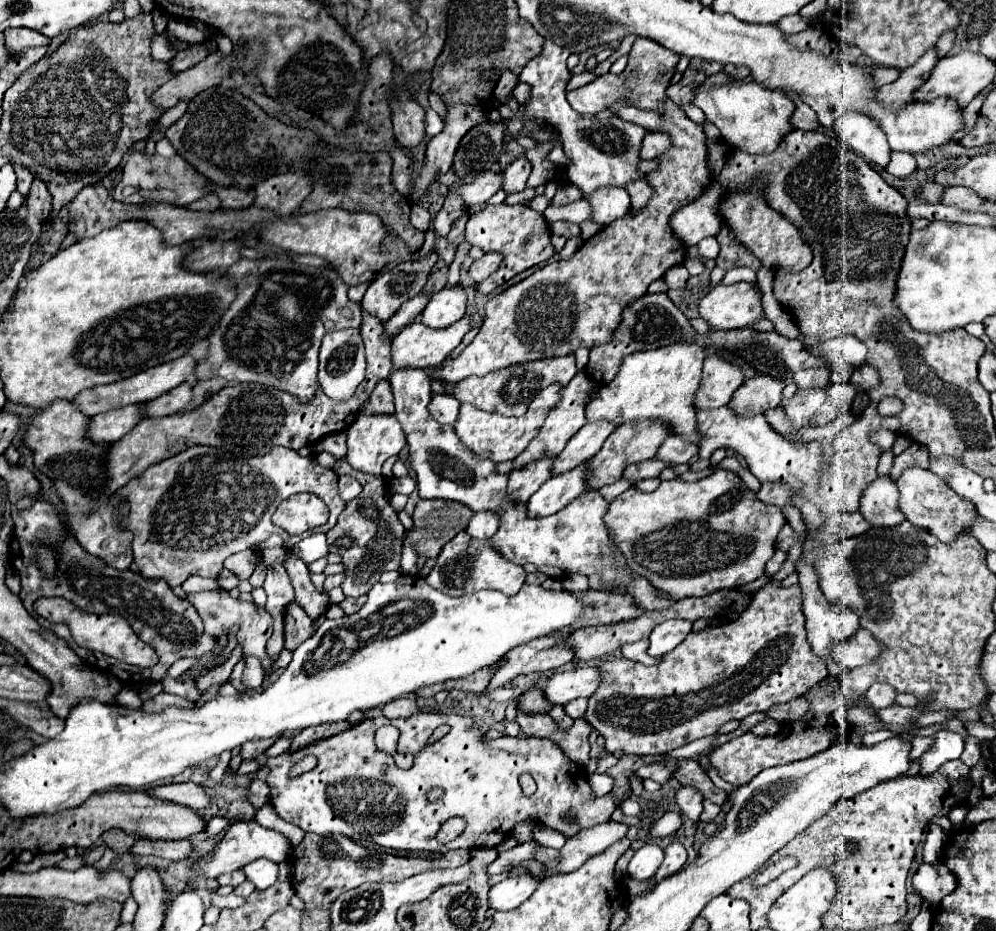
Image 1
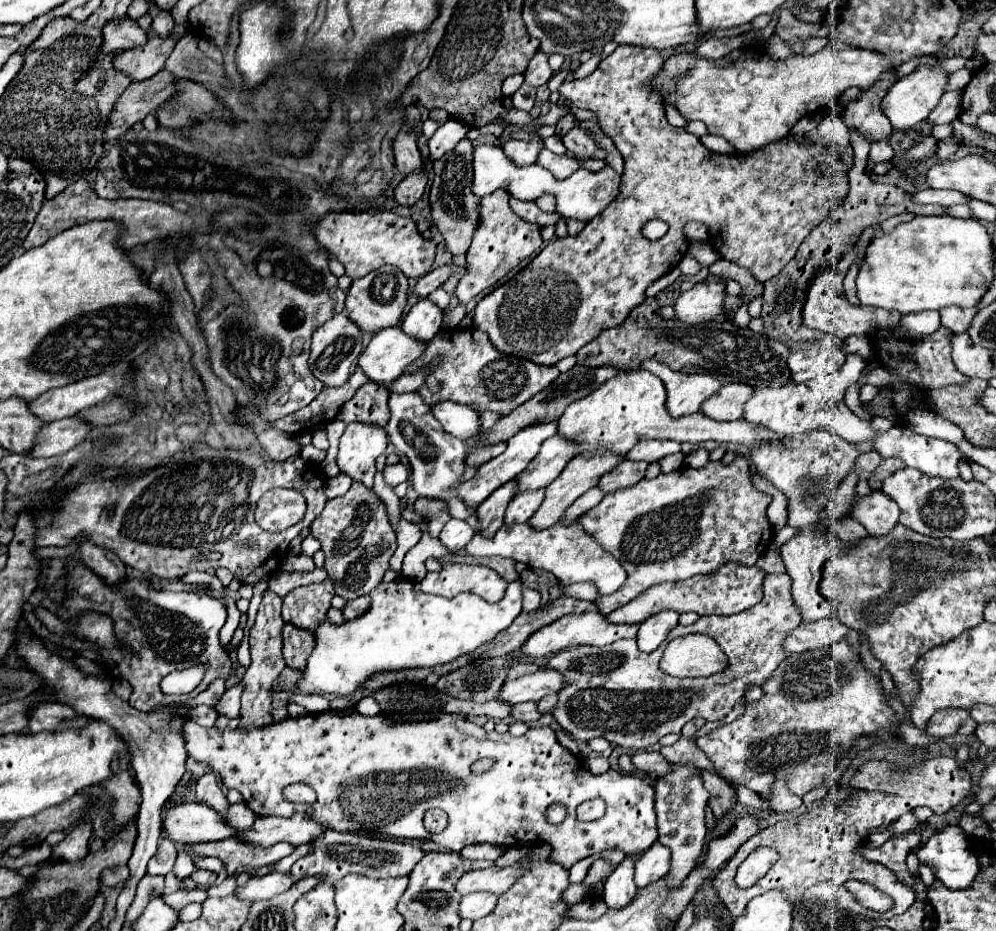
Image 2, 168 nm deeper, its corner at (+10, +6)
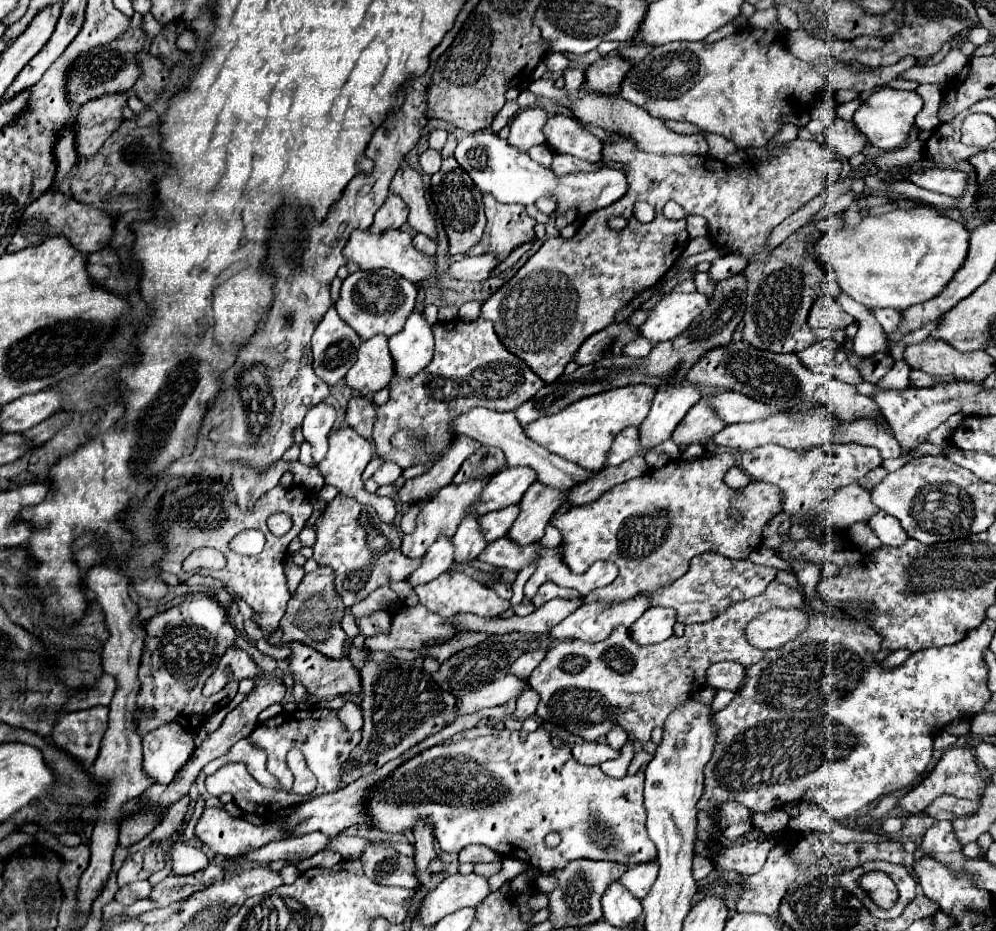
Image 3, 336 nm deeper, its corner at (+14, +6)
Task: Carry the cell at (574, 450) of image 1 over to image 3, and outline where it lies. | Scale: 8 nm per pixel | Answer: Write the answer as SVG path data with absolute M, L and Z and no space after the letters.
M506 467L490 481L492 483L488 483L478 503L472 505L470 513L484 515L520 503L524 491L536 481L536 471L532 471L532 467Z

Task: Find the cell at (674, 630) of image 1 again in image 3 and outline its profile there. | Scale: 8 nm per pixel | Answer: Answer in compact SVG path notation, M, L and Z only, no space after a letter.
M650 607L644 615L630 627L630 637L640 645L654 645L672 635L676 623L676 613L668 607Z

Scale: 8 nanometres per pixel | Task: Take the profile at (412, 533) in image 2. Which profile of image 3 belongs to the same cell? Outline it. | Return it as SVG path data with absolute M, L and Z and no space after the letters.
M344 425L340 427L330 439L330 449L328 449L328 455L324 461L318 463L318 469L320 473L324 475L324 481L338 487L344 495L350 495L352 499L356 499L358 503L364 503L364 505L370 505L376 509L376 513L380 515L380 519L384 523L394 523L394 517L396 517L396 501L394 499L388 499L388 497L378 497L374 493L368 493L364 489L364 481L362 481L362 471L366 469L366 465L370 463L370 459L374 457L374 451L372 451L372 443L370 441L364 441L362 435L358 435L352 427Z

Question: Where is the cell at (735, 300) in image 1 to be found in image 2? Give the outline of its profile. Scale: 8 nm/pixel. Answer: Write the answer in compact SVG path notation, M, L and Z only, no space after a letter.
M704 281L694 285L690 291L680 293L674 303L674 313L678 321L686 325L700 325L712 321L724 313L726 287L720 281Z

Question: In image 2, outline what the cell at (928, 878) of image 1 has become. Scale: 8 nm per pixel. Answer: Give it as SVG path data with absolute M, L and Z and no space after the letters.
M946 825L940 831L936 831L920 849L918 849L918 859L920 863L928 865L934 869L934 875L948 887L948 889L970 889L978 871L980 863L974 853L974 845L970 835L964 833L960 825Z

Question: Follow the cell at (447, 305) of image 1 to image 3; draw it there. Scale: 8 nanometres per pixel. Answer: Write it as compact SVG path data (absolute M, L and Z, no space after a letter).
M412 311L404 329L390 337L390 353L398 377L412 377L428 365L434 355L434 337L422 311Z

